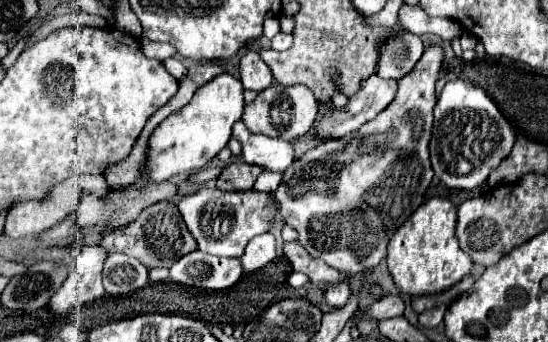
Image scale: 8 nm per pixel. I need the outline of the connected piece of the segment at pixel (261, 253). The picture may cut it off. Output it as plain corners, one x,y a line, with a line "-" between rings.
262,233
254,237
250,245
246,245
246,251
240,257
240,261
242,261
244,271
252,273
264,267
266,263
270,263
274,257
276,257
276,239
272,233

